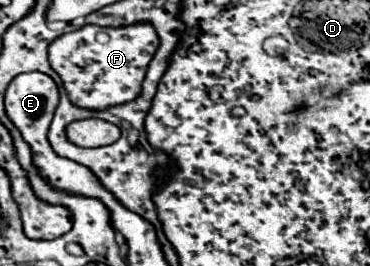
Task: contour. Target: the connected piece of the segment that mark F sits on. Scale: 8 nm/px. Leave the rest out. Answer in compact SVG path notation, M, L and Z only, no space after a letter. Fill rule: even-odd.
M133 23L123 27L85 25L73 33L57 37L49 45L49 61L59 73L71 103L93 111L105 111L105 107L129 103L141 95L141 83L157 47L157 31L153 31L149 23Z

